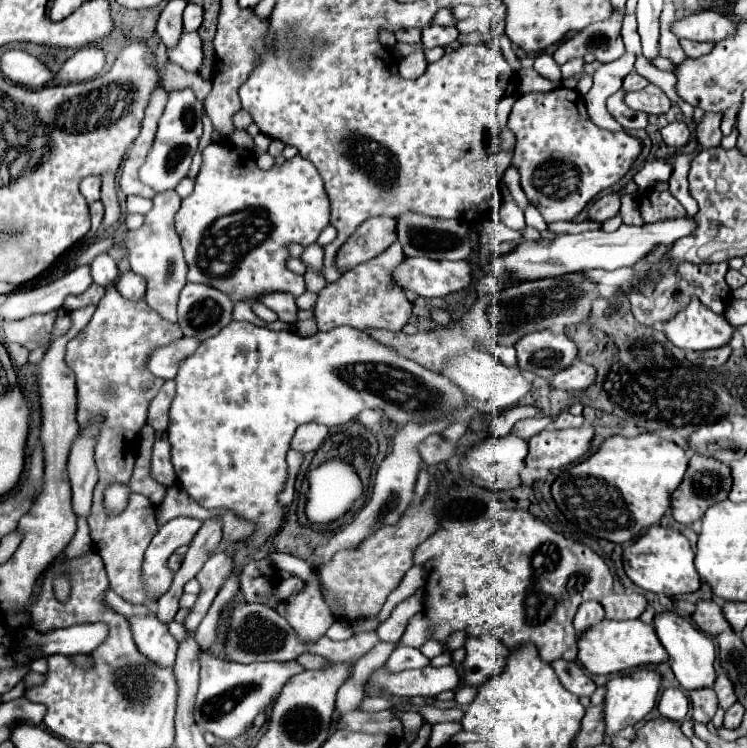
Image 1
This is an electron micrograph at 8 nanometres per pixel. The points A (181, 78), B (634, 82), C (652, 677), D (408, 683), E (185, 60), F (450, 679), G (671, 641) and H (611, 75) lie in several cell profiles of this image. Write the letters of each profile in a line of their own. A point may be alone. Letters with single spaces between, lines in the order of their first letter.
A
B
C
D F
E
G
H

